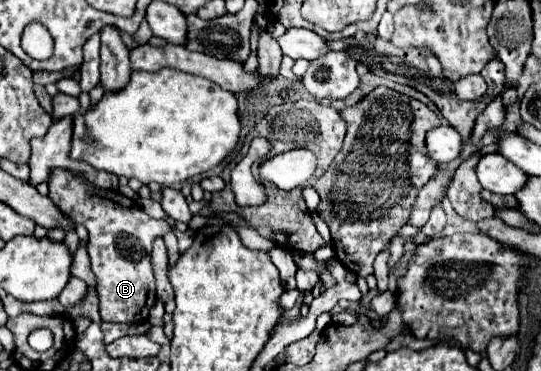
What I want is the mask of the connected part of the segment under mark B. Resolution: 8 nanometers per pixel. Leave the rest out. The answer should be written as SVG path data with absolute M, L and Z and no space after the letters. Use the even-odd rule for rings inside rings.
M60 169L50 175L50 193L48 197L54 201L54 205L74 223L82 223L88 229L88 253L92 259L92 271L96 275L96 289L100 297L100 317L102 321L112 323L132 323L132 321L146 321L150 307L156 303L156 283L150 263L150 251L152 241L156 237L164 237L164 233L170 229L170 225L162 219L152 219L146 215L146 211L140 207L138 201L124 197L118 191L104 191L94 185L86 185L86 181L78 179L76 175Z

